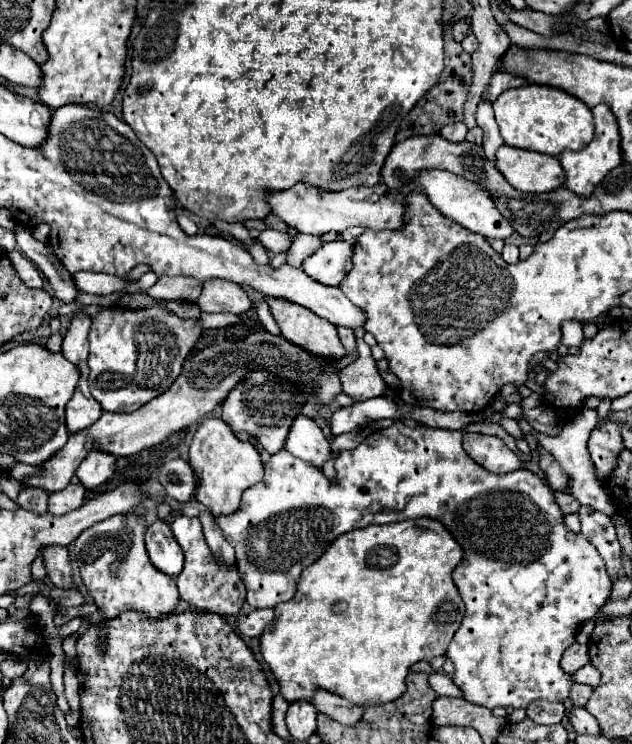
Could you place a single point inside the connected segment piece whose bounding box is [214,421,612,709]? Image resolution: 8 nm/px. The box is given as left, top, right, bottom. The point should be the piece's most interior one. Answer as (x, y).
(528, 583)

